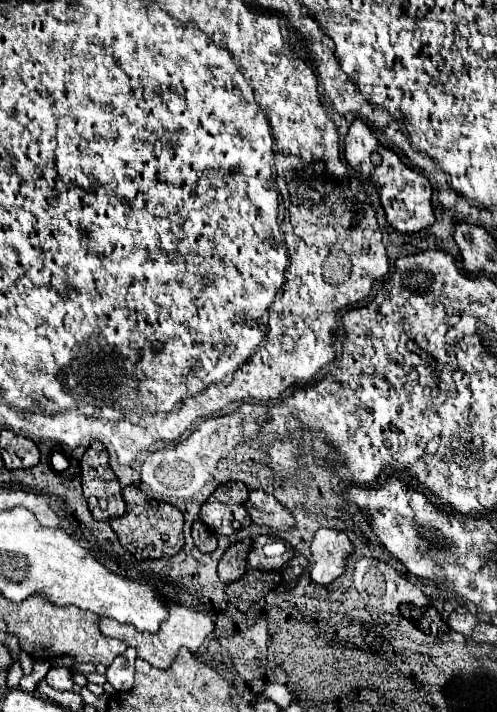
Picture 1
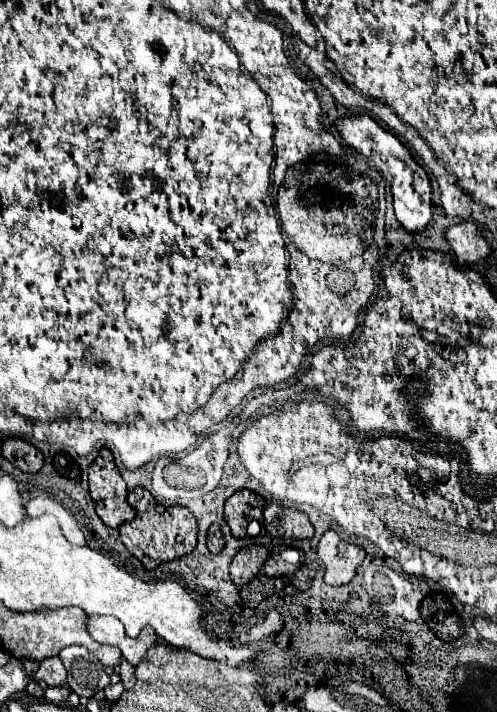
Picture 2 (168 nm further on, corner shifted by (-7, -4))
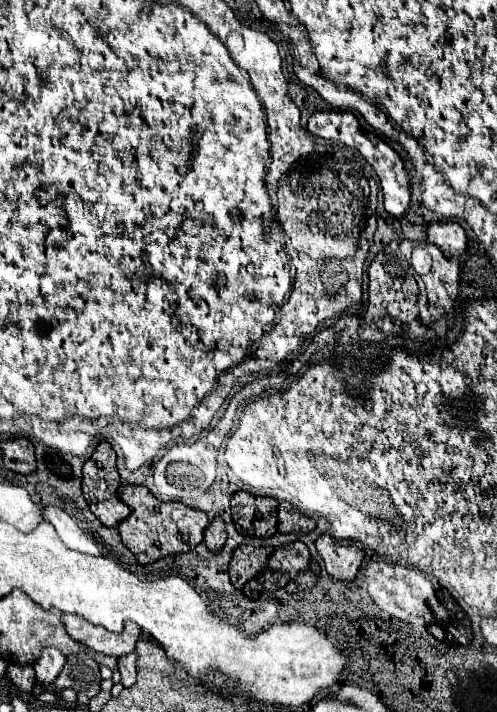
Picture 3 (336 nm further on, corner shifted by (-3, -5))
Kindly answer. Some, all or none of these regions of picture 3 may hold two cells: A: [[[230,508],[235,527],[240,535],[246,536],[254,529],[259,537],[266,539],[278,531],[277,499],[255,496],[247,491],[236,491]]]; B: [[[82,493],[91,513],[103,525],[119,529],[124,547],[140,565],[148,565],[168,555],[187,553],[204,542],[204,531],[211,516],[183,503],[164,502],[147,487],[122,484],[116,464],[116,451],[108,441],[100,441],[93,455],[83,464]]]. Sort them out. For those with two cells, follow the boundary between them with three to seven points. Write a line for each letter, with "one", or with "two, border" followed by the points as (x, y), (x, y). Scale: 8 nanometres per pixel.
A: one
B: two, border (121, 483), (118, 487), (117, 495), (130, 510), (130, 513), (116, 527)

